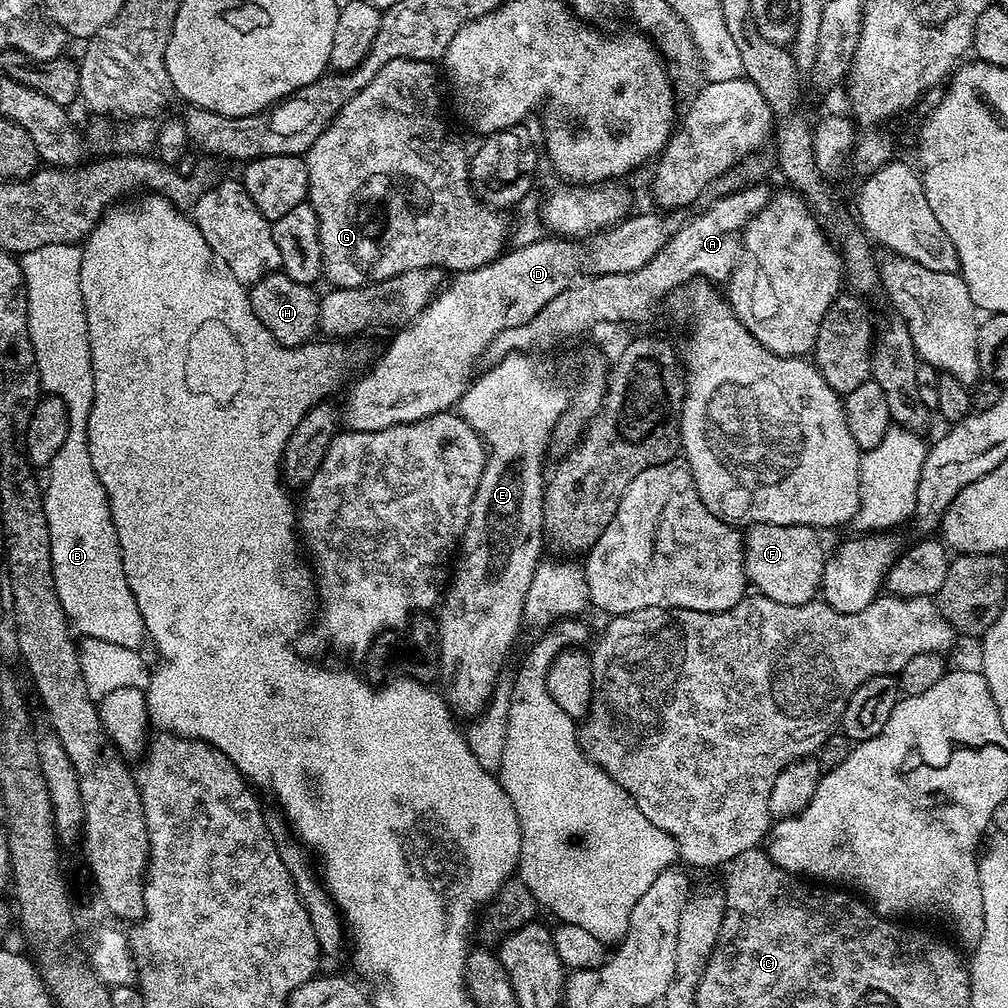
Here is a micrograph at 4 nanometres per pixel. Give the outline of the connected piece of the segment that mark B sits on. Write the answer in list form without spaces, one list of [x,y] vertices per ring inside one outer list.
[[[51,244],[23,253],[19,257],[19,262],[24,275],[24,290],[28,294],[28,333],[34,346],[40,387],[47,395],[60,396],[65,402],[69,416],[66,440],[46,468],[48,484],[46,480],[46,487],[43,489],[44,509],[50,526],[50,558],[58,602],[62,602],[62,610],[68,615],[71,627],[81,637],[89,636],[102,642],[114,642],[114,646],[139,649],[140,643],[145,643],[146,640],[142,614],[126,582],[120,543],[114,530],[108,495],[98,482],[98,474],[94,474],[94,462],[90,462],[88,419],[94,398],[94,374],[86,310],[82,302],[82,251],[75,244]]]

